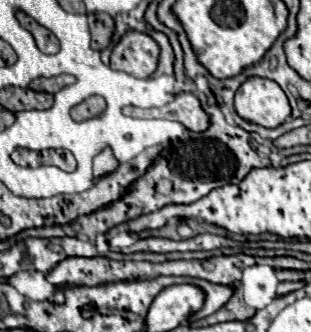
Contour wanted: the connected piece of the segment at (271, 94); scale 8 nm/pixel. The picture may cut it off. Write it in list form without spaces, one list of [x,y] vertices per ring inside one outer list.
[[[248,79],[236,91],[236,113],[256,125],[266,129],[276,129],[290,115],[290,103],[278,83],[270,79]]]

